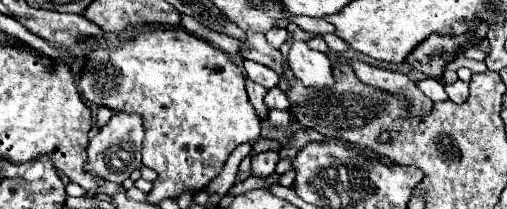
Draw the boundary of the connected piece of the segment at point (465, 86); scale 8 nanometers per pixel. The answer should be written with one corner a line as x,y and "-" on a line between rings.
457,79
455,83
445,85
445,91
447,91
447,95
449,95
449,99
451,99
453,103
463,103
463,101
469,97
469,83

